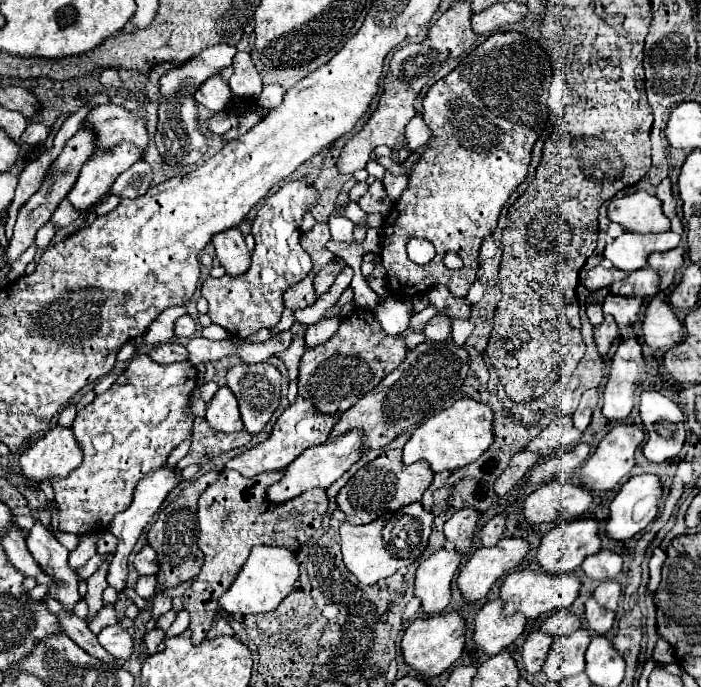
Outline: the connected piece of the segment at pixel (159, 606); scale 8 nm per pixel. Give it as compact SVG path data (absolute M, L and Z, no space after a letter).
M160 590L160 592L156 594L156 598L154 598L154 620L158 620L158 616L164 614L164 612L168 612L170 608L172 608L170 596L166 596L166 592Z

